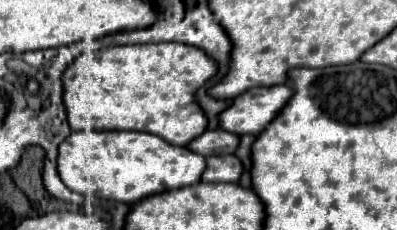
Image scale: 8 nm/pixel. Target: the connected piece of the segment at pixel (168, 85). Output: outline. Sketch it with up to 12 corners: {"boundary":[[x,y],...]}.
{"boundary":[[128,44],[62,74],[72,130],[206,130],[204,50]]}

